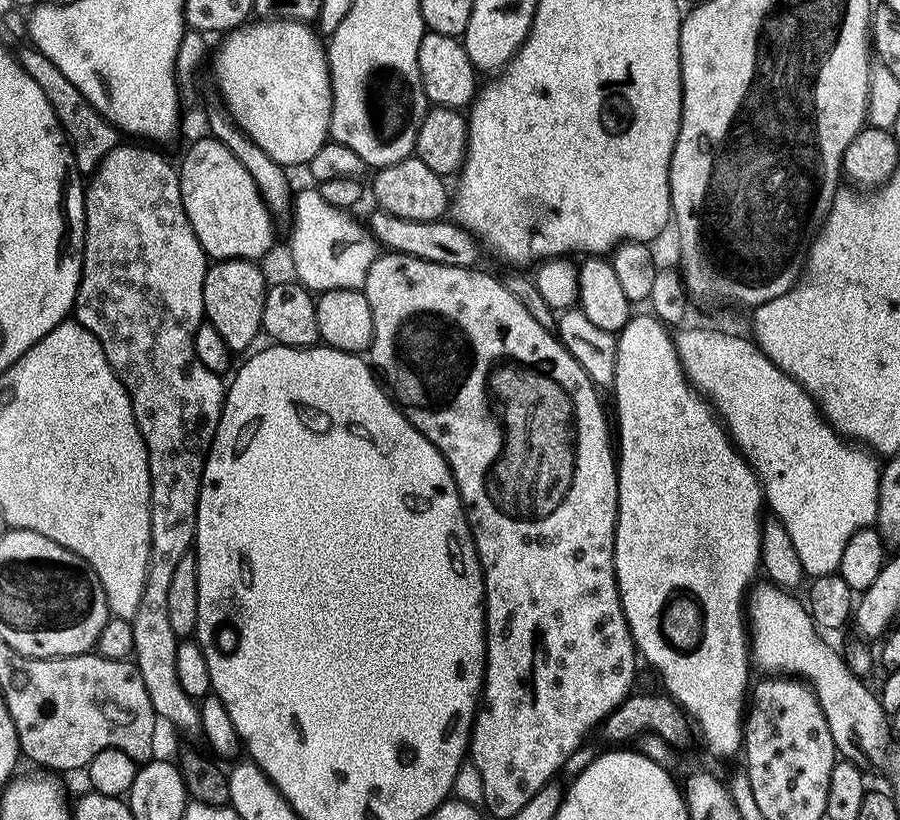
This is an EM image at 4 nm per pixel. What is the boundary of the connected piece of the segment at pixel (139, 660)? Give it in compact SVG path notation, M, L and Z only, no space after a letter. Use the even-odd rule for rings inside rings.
M117 143L106 158L97 166L95 172L91 173L84 189L84 261L80 267L80 285L76 291L76 303L74 305L74 319L77 324L81 324L102 346L106 354L106 362L116 371L116 376L124 383L124 388L128 391L128 397L132 400L132 413L138 422L138 430L146 442L148 451L148 465L150 466L150 558L148 559L148 573L146 574L146 586L142 590L142 602L138 602L138 610L131 620L134 630L134 646L132 647L132 656L138 674L142 674L142 682L146 682L146 694L150 694L150 706L154 706L157 717L161 721L169 720L180 732L185 732L188 736L199 737L200 731L200 710L197 701L182 690L182 685L178 683L178 666L174 666L176 657L176 645L178 638L174 634L174 629L170 627L170 613L166 606L170 591L170 581L174 575L174 570L178 566L178 561L182 557L189 555L193 551L196 542L196 515L198 514L198 494L200 493L200 483L204 473L204 463L208 457L208 452L212 449L212 439L218 430L220 415L224 409L224 394L226 384L217 373L206 370L202 362L198 362L198 354L194 350L194 338L201 324L205 323L204 303L202 302L202 286L206 282L206 274L210 263L209 257L205 256L198 238L194 234L194 226L186 218L186 210L182 206L182 190L180 189L179 171L163 156L160 152L155 152L155 147L144 146L148 148L135 148L132 144Z

